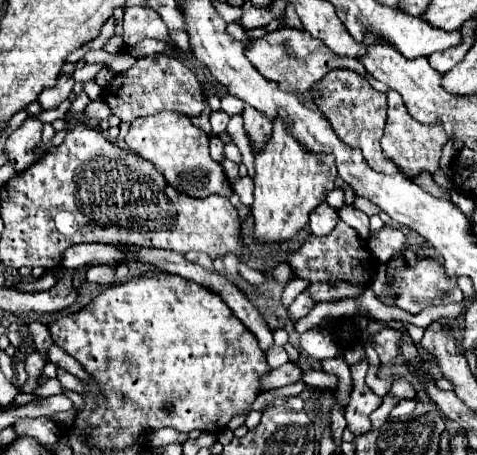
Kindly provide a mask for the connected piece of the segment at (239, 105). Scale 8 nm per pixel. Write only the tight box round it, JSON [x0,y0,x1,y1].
[221,93,244,115]

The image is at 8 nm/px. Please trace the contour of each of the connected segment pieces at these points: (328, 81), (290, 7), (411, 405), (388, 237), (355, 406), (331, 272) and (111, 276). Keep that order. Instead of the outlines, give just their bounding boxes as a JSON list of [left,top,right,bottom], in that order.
[[313,69,397,175],[285,3,303,29],[391,400,416,418],[369,227,405,263],[345,361,383,435],[291,221,377,285],[87,265,117,285]]

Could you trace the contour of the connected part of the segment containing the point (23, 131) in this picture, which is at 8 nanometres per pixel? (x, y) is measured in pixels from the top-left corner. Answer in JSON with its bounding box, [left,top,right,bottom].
[5,117,43,171]

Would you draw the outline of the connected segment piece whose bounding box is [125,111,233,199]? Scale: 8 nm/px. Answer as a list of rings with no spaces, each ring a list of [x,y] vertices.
[[[161,111],[155,115],[139,117],[131,123],[131,131],[125,137],[129,151],[141,155],[143,159],[151,161],[167,181],[181,193],[189,197],[209,197],[209,195],[223,195],[231,197],[233,189],[223,173],[223,167],[211,159],[209,155],[209,137],[201,129],[197,129],[191,119],[183,113],[175,111]]]

